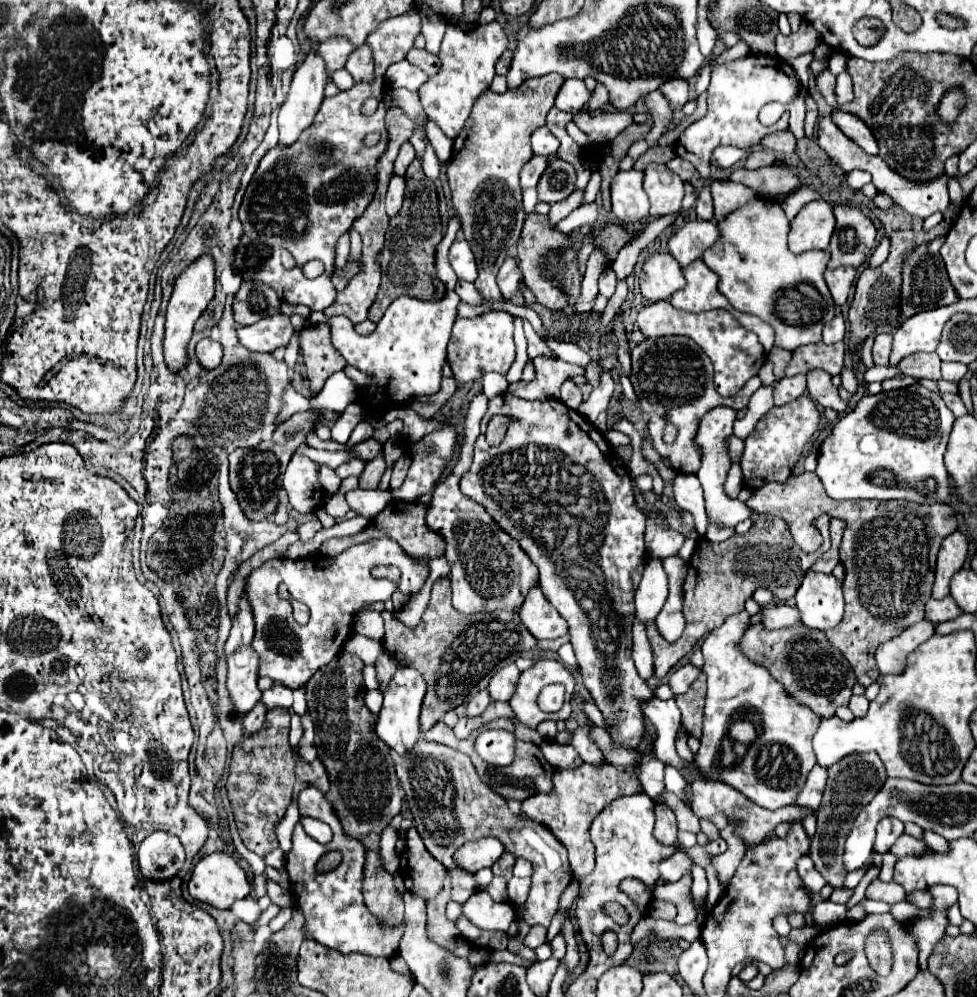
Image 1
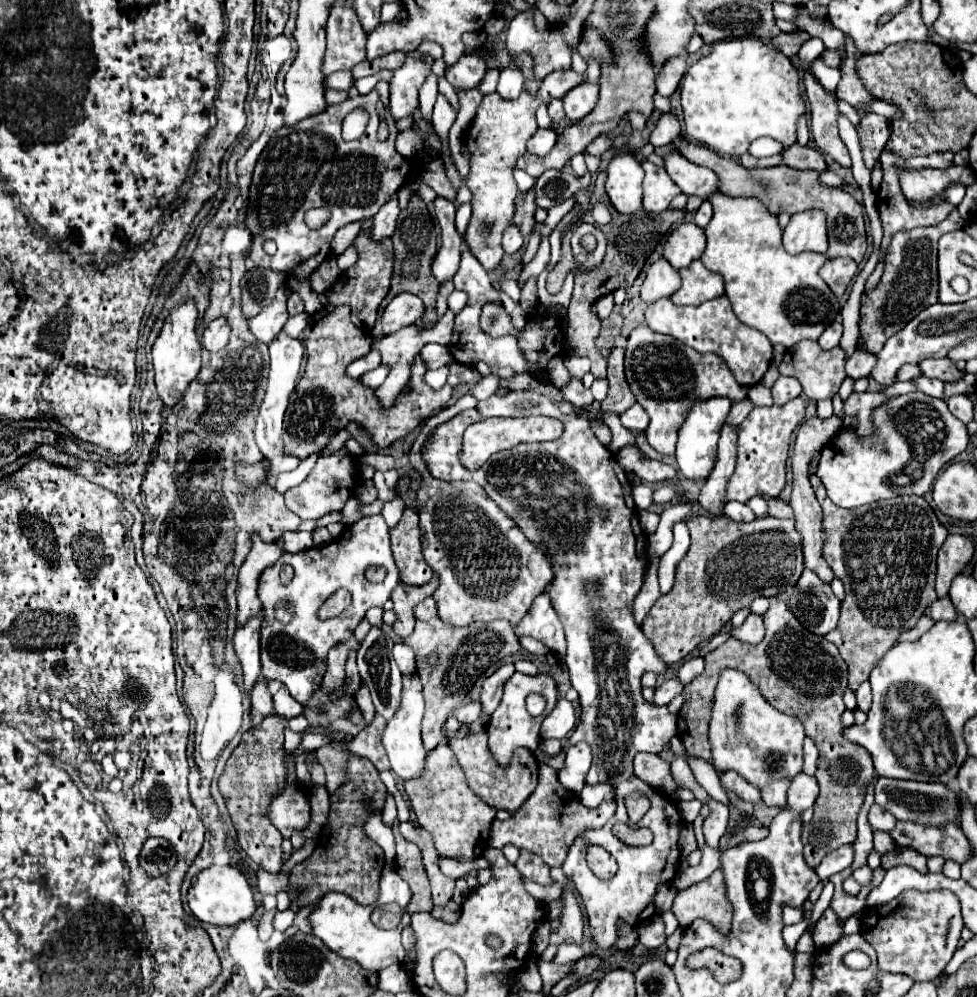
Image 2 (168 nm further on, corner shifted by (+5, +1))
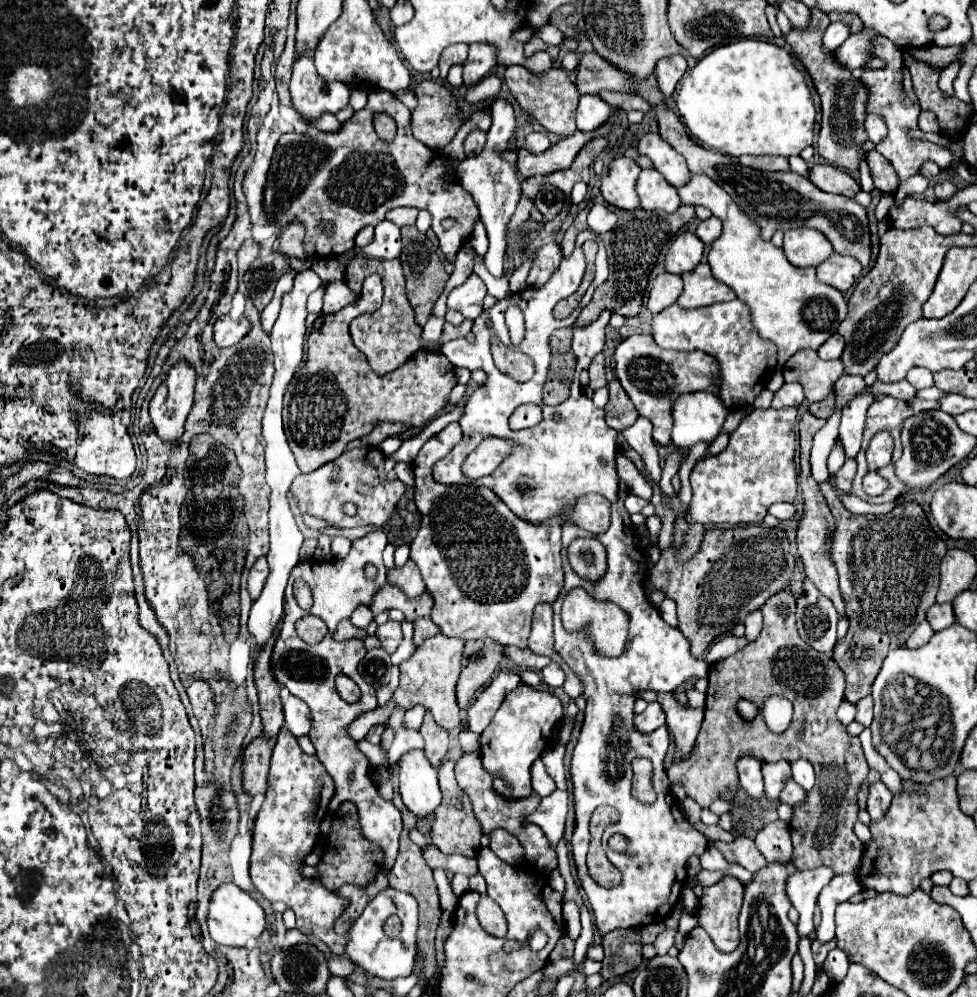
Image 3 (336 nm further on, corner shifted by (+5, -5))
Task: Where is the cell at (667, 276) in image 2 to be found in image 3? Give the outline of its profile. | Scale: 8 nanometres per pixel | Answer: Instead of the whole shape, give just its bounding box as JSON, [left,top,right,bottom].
[648,272,682,314]

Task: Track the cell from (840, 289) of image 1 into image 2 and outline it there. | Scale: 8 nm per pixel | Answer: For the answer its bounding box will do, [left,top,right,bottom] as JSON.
[820,258,858,298]

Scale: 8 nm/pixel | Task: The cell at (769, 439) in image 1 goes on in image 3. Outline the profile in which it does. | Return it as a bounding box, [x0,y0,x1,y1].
[684,407,798,526]

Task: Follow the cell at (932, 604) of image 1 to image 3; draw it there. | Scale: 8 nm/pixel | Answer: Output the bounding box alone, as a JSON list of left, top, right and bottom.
[928,604,956,630]

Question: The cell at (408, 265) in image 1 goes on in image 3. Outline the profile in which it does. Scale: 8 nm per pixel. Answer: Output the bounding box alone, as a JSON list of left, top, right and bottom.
[400,226,448,326]

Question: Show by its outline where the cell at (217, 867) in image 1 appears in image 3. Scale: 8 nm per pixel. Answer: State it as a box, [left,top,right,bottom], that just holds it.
[206,882,266,946]

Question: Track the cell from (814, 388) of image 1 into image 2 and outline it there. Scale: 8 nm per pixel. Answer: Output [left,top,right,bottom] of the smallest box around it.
[844,392,888,438]

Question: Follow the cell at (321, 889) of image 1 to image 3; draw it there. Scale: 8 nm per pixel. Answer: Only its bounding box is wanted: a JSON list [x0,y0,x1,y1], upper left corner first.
[346,888,418,980]

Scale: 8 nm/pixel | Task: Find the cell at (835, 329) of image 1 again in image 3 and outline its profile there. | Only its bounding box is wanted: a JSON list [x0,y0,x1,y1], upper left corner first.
[818,332,844,360]

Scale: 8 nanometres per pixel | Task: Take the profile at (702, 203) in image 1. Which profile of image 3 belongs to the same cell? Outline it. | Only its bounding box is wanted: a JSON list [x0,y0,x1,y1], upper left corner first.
[696,216,722,244]

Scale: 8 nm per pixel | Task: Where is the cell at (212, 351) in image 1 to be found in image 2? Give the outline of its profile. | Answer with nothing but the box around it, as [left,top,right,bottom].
[202,318,230,352]

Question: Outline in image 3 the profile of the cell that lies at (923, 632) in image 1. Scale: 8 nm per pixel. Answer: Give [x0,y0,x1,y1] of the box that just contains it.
[906,620,934,648]

